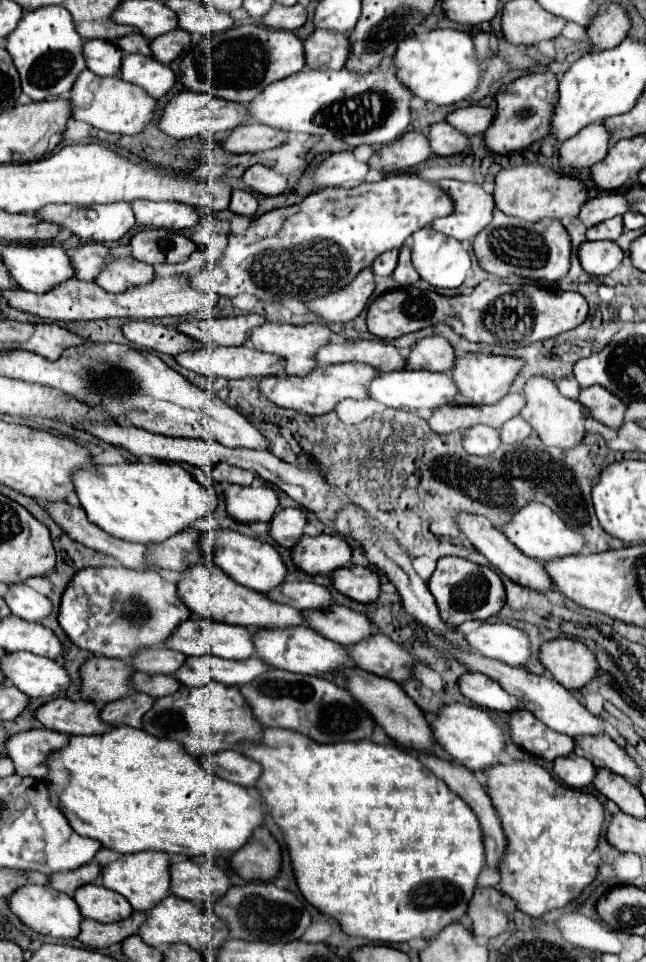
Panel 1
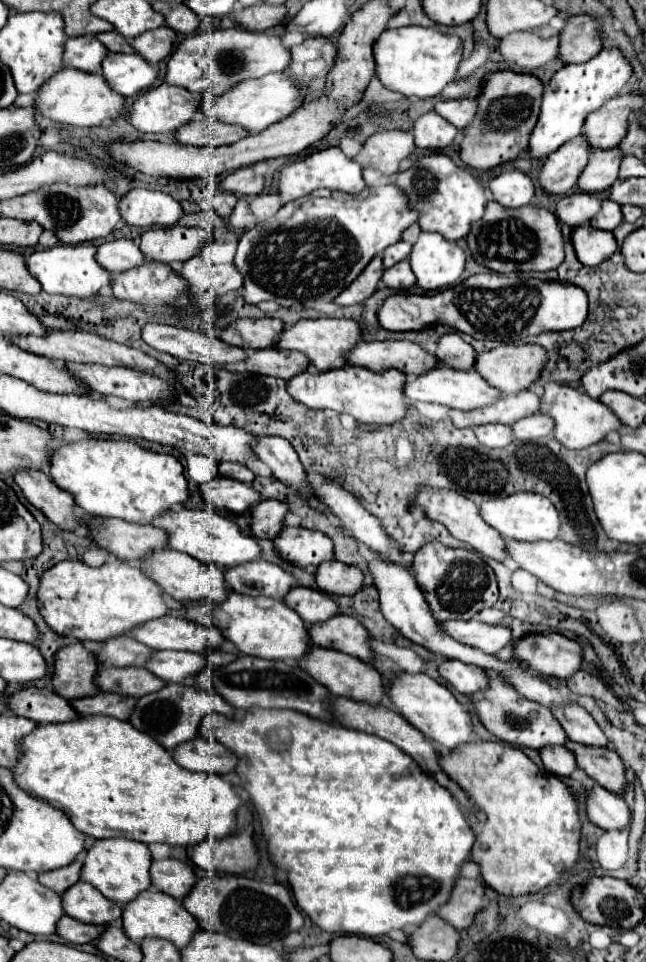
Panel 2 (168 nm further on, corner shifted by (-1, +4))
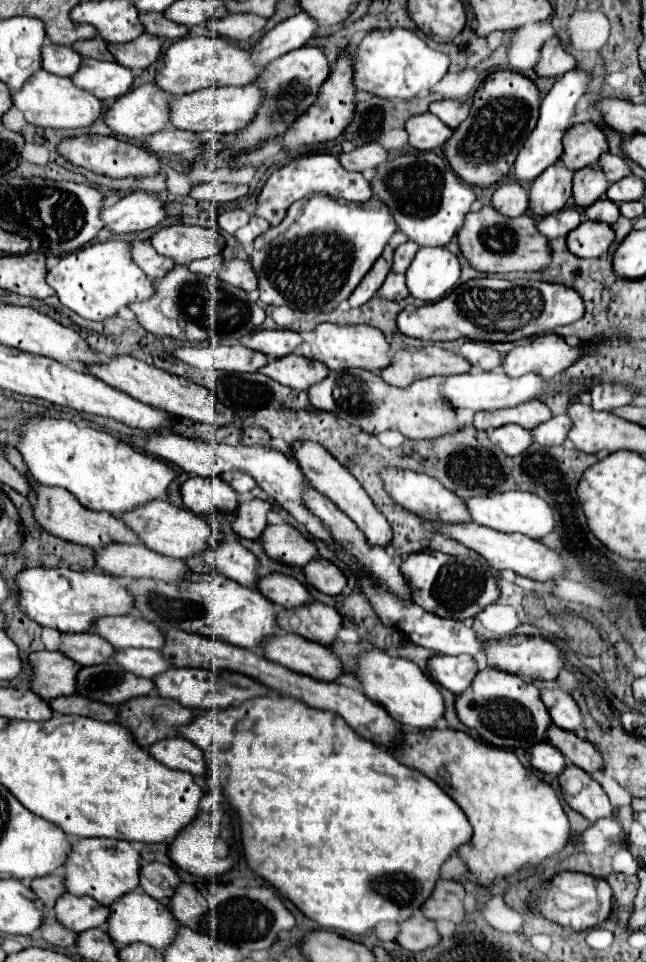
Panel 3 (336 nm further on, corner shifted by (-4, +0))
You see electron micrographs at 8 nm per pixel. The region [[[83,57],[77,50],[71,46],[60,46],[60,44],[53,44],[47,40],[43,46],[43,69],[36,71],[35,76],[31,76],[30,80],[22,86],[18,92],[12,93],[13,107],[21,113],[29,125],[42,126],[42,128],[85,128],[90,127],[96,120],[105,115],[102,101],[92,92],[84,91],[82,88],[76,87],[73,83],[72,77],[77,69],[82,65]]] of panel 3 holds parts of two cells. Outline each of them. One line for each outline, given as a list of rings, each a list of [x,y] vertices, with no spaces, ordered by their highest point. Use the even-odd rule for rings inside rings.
[[[47,40],[43,46],[43,70],[58,76],[74,76],[83,57],[71,46],[60,46]]]
[[[40,69],[35,76],[22,86],[18,92],[12,93],[13,107],[21,113],[29,125],[42,128],[85,128],[105,115],[102,101],[92,92],[76,87],[72,77],[58,76]]]

